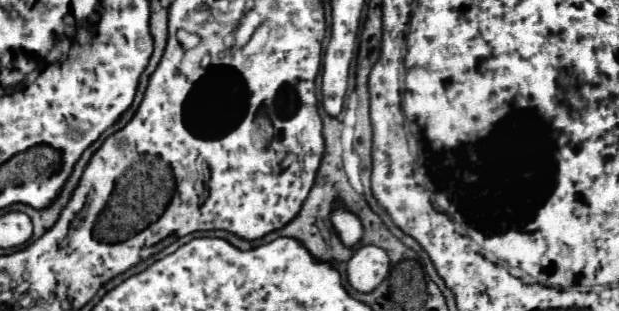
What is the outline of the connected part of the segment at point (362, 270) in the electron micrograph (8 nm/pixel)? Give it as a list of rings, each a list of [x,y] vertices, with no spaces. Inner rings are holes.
[[[375,245],[359,247],[347,263],[347,279],[357,291],[373,291],[389,273],[389,257]]]

